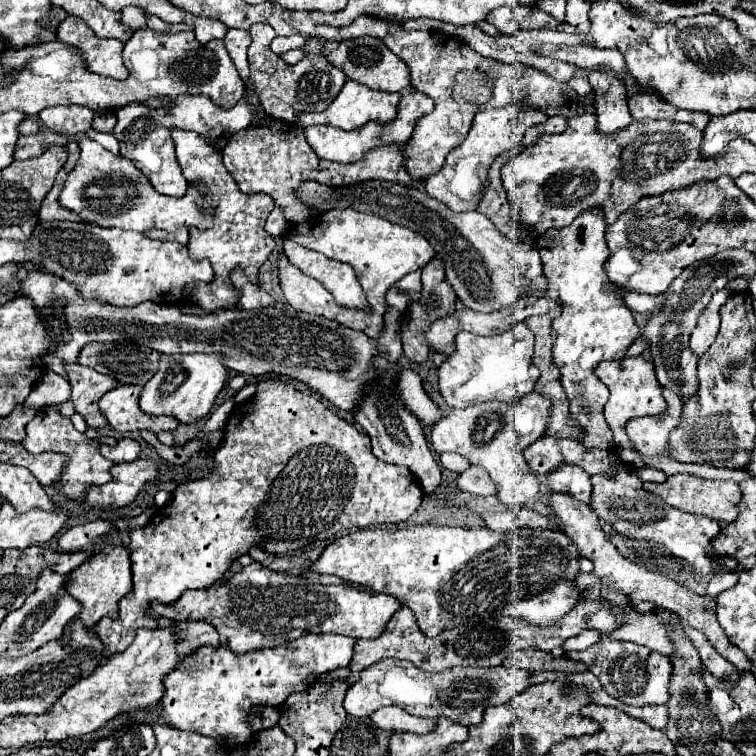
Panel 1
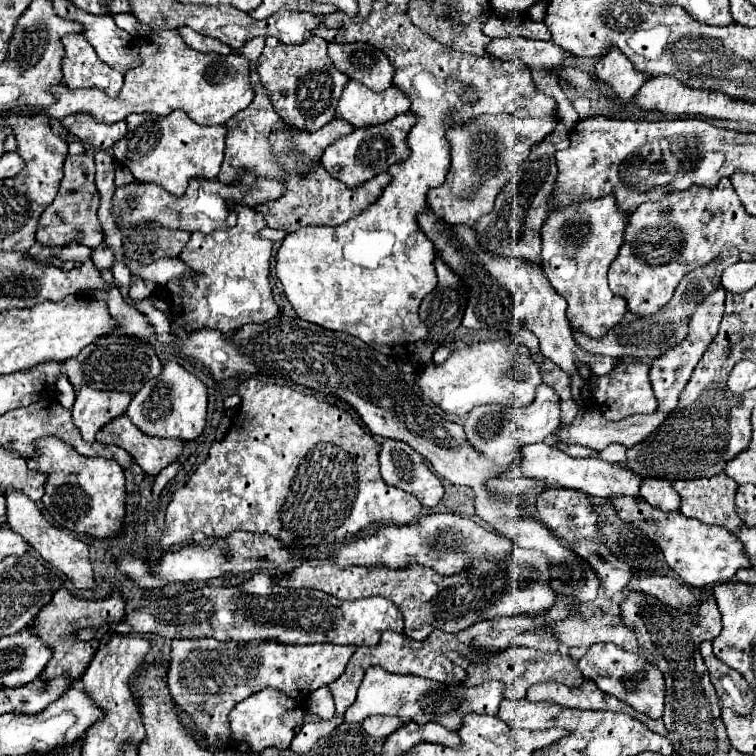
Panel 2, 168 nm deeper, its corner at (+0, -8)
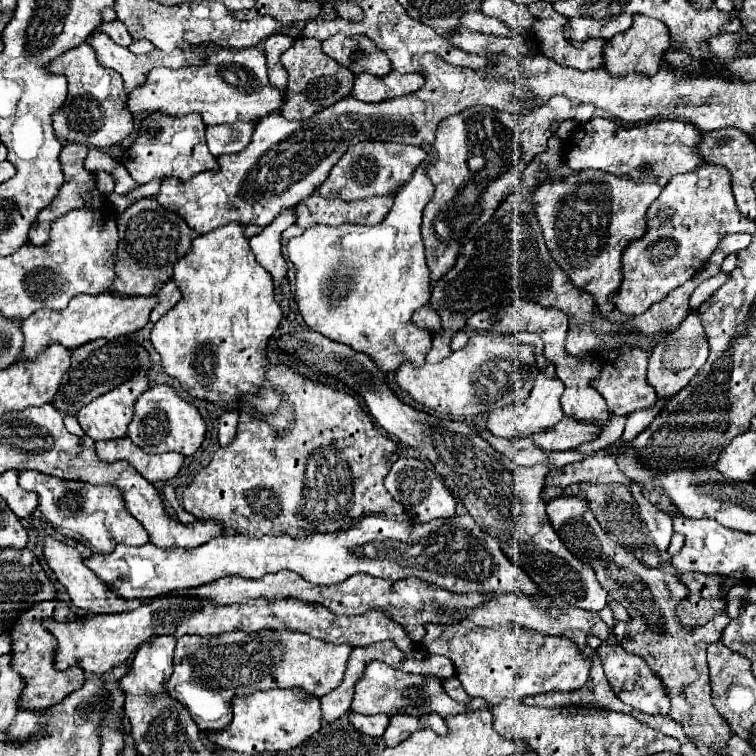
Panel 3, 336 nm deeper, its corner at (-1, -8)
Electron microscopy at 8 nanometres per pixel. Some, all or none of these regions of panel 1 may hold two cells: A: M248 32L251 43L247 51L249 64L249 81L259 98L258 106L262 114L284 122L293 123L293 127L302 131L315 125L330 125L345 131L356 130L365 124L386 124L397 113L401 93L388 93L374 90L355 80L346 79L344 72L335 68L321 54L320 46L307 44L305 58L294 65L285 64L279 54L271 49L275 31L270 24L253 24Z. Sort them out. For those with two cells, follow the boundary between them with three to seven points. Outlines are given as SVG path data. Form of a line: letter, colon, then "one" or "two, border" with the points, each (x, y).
A: two, border (347, 79), (335, 97), (323, 110), (298, 111), (294, 115), (293, 122)

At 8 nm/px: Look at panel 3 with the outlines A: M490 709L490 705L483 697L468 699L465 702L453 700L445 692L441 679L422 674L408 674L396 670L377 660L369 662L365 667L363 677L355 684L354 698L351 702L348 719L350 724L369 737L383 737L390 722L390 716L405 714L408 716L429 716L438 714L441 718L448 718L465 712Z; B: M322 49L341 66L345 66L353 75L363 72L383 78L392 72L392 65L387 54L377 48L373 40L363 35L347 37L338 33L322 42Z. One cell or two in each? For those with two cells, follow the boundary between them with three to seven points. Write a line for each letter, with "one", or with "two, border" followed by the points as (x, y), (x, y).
A: two, border (350, 711), (364, 714), (384, 713), (389, 716)
B: one

